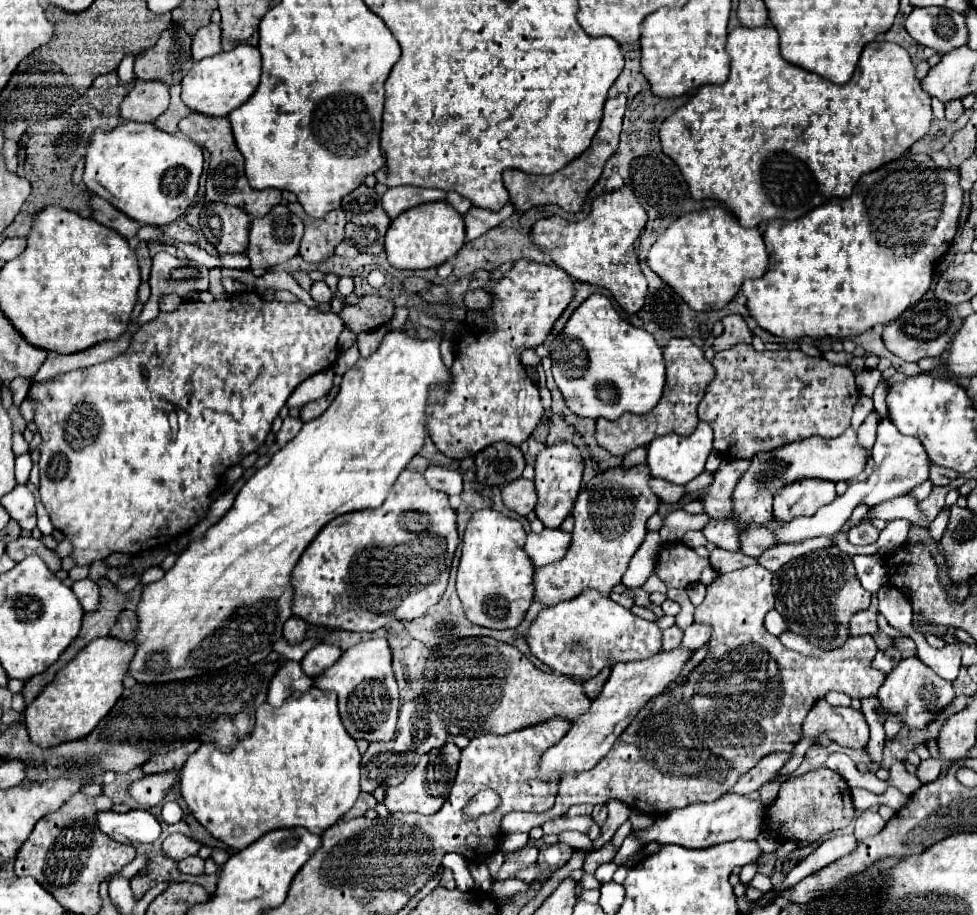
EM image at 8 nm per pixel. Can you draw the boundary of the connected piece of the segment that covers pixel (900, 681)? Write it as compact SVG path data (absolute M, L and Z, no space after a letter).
M907 657L901 659L891 673L887 673L881 689L879 689L879 699L881 705L885 707L887 715L897 713L903 723L907 723L911 729L921 729L925 727L945 705L949 705L955 697L955 691L949 681L941 679L931 667L927 667L921 659L917 657Z

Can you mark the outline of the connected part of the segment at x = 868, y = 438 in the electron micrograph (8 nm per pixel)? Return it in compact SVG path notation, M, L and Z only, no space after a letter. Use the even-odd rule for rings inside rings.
M871 413L871 415L865 419L865 423L859 427L859 431L857 431L859 445L861 445L863 449L867 449L867 451L871 451L871 447L873 447L873 443L875 443L877 425L879 425L879 421L877 421L877 417Z

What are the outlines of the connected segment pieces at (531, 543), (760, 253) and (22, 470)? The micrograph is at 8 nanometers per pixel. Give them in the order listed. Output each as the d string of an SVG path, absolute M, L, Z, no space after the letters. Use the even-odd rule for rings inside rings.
M543 529L541 533L529 533L525 551L535 567L549 565L551 561L561 559L571 543L571 535L559 529Z
M711 207L679 217L653 243L647 265L695 311L723 309L741 289L743 279L763 275L769 255L759 229L745 229L725 207Z
M29 453L19 455L15 461L15 479L19 485L25 485L29 479L29 471L31 471L31 457Z

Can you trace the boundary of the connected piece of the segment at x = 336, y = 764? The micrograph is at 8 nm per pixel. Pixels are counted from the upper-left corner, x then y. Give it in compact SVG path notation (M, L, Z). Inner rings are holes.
M311 687L305 693L293 693L287 697L287 701L281 707L271 707L269 703L263 703L257 707L255 711L255 729L251 731L251 735L247 735L245 739L241 739L237 743L237 747L229 753L221 753L213 743L205 743L201 745L193 755L189 755L187 763L181 769L181 795L187 803L187 807L191 809L193 817L219 841L223 841L225 845L233 847L233 849L245 849L247 845L251 845L253 841L257 841L261 835L279 829L279 827L307 827L311 833L323 833L327 827L331 827L335 821L339 821L357 801L359 797L359 761L361 761L361 753L357 749L355 739L347 733L347 729L343 727L343 721L339 717L339 709L337 709L337 693L335 691L323 691L319 687Z

